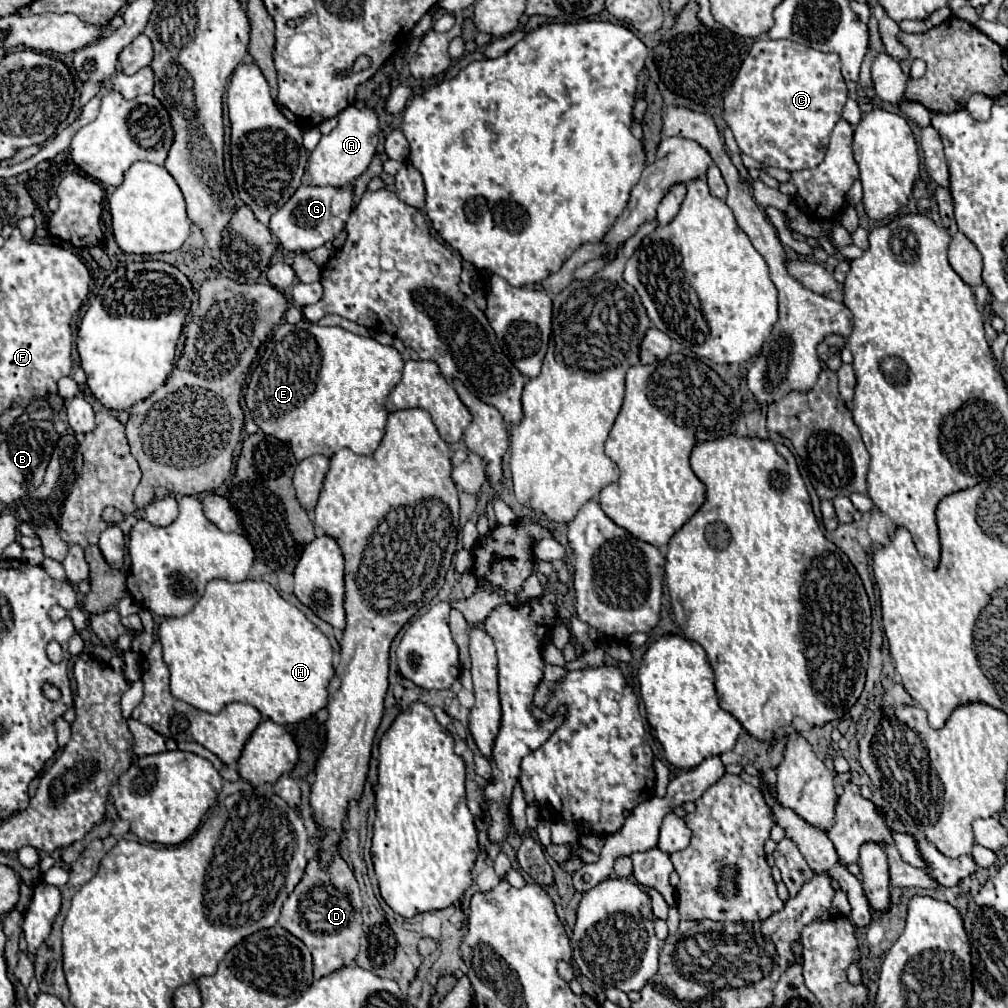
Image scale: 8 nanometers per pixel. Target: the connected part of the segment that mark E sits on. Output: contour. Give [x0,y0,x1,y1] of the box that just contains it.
[246,319,404,461]

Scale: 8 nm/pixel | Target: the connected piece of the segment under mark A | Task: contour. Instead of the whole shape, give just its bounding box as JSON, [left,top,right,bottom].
[308,105,380,187]

